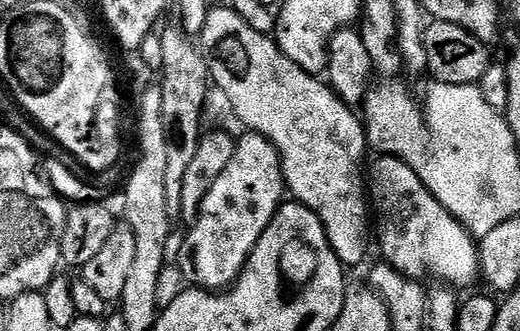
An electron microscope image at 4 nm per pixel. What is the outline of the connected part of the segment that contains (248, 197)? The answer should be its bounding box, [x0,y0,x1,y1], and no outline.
[181,133,287,291]

